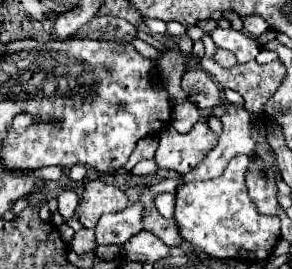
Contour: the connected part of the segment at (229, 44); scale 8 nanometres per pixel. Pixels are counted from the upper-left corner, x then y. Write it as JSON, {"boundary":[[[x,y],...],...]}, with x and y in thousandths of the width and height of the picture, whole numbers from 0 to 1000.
{"boundary":[[[736,108],[716,130],[723,130],[723,145],[736,152],[743,175],[805,197],[818,234],[866,227],[880,212],[880,197],[894,190],[894,175],[873,145],[846,138],[839,123],[805,115],[805,108]]]}

